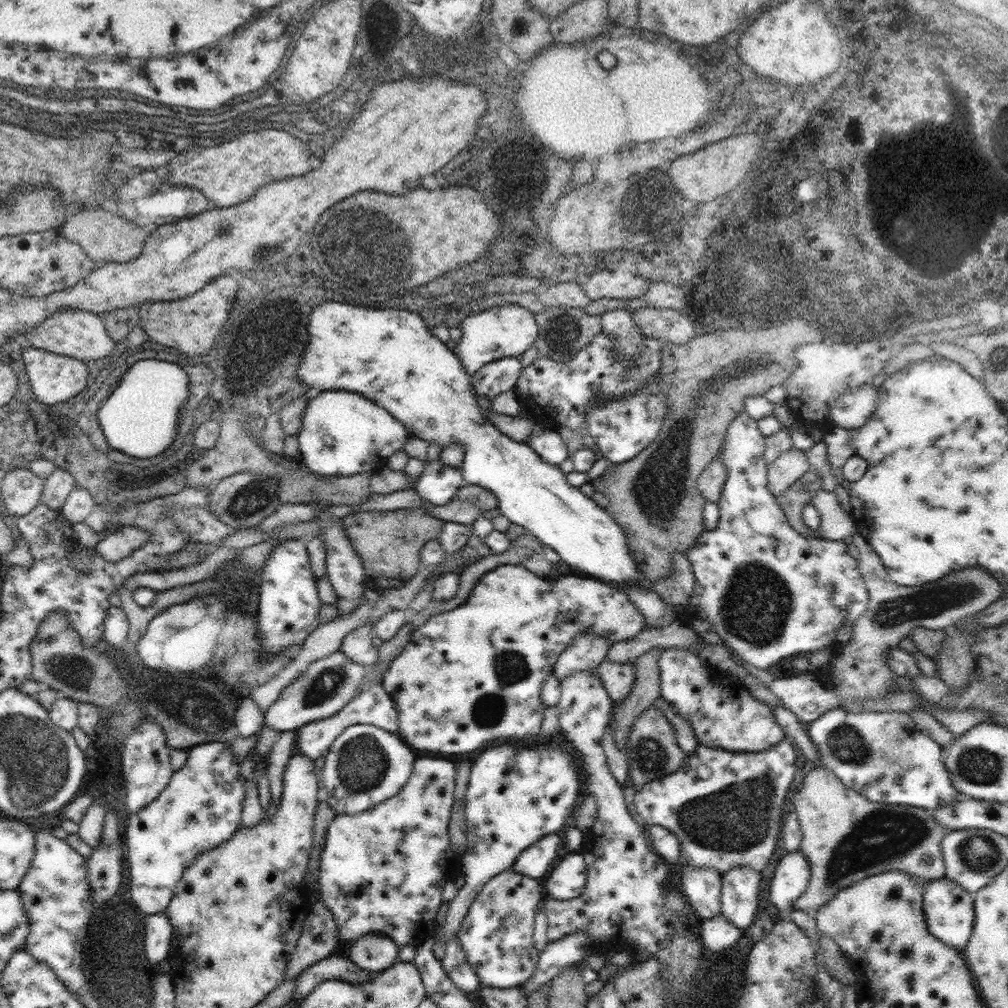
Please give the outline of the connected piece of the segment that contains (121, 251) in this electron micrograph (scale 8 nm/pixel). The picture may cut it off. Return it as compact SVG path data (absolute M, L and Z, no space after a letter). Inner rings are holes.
M99 206L77 210L75 216L67 218L67 222L63 224L63 236L83 248L83 252L95 264L125 264L129 260L135 260L143 252L145 240L149 238L149 234L139 226L127 222L123 216L113 216Z

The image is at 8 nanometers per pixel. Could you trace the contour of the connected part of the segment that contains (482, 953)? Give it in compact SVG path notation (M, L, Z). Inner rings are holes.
M511 868L493 876L479 896L475 896L461 922L459 940L481 984L507 990L519 988L531 978L539 958L539 950L533 946L533 926L541 894L543 886L539 886L535 878L523 876Z

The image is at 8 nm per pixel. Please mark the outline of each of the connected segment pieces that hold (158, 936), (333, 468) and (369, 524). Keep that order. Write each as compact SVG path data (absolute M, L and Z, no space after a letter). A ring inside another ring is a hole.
M151 914L145 920L145 954L147 954L147 964L157 968L159 962L171 958L173 952L173 926L169 918L163 914Z
M333 388L307 400L301 428L295 438L299 458L311 472L323 476L351 476L383 468L389 462L389 456L403 450L409 432L397 418L393 418L393 414L367 396Z
M419 506L391 510L391 512L359 512L353 508L353 512L345 518L341 518L343 534L361 558L365 578L369 586L385 588L385 586L403 586L407 584L417 572L419 572L419 554L423 546L431 540L437 540L443 530L443 520L427 514ZM389 558L401 558L401 566L389 566Z

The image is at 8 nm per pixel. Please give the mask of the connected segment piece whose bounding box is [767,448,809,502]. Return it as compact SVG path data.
M791 448L783 452L775 462L767 464L767 490L781 502L789 486L793 486L807 470L809 464L805 460L805 452Z

